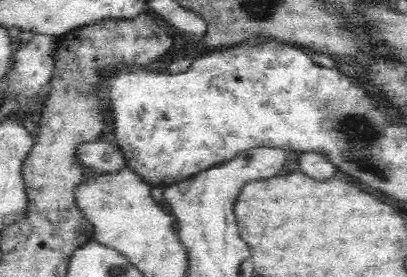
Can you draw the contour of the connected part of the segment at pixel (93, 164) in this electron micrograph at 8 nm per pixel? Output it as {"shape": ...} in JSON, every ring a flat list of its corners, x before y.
{"shape":[[95,139,76,146,77,160,81,160,85,167,91,171,104,174,119,174,127,166,121,149,113,142,103,142]]}

